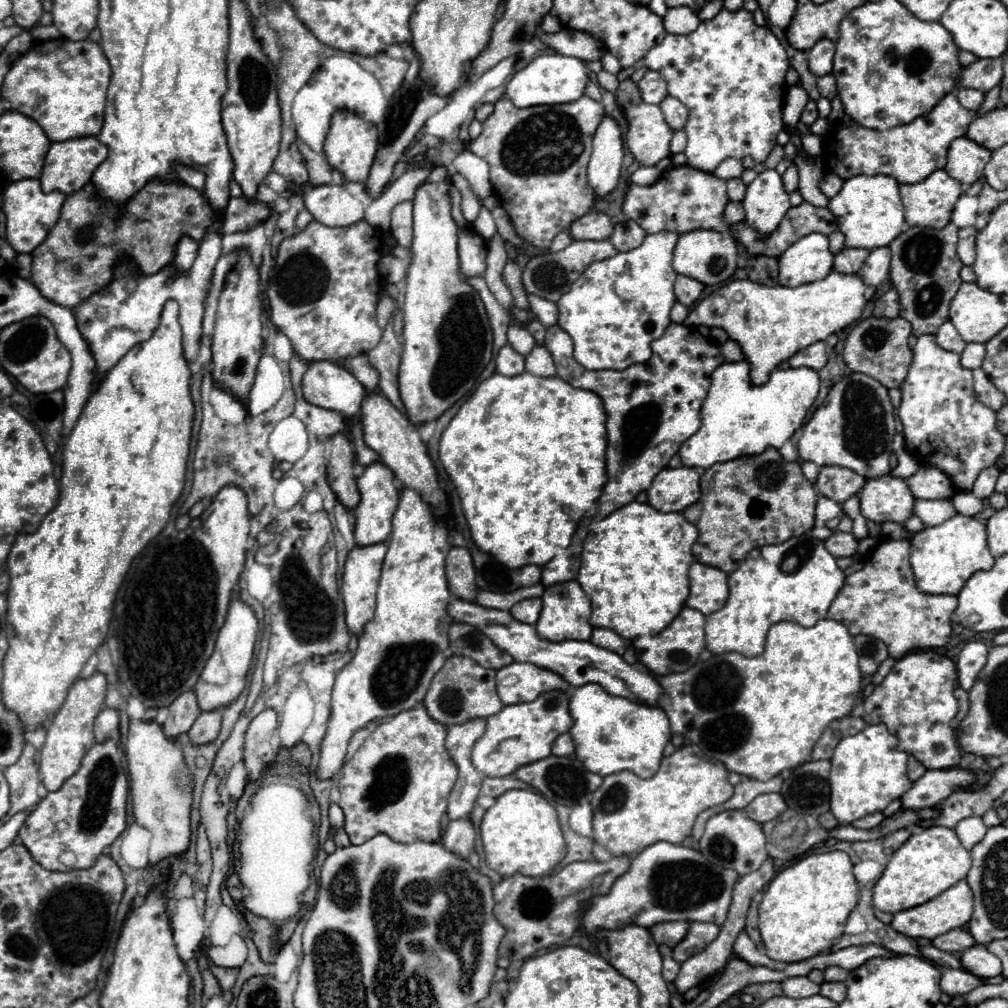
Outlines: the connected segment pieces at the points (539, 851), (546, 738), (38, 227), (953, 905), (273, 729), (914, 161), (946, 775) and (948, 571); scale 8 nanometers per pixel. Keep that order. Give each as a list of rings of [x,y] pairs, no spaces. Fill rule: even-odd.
[[[508,790],[506,794],[498,796],[498,798],[496,798],[496,804],[486,810],[486,814],[484,814],[484,818],[482,818],[482,824],[480,824],[480,836],[482,836],[482,844],[484,844],[484,852],[486,852],[486,864],[488,864],[494,872],[498,872],[500,876],[514,876],[514,874],[520,874],[520,872],[522,872],[524,876],[546,876],[546,874],[550,874],[550,872],[554,870],[554,866],[556,866],[566,854],[566,842],[562,833],[562,826],[560,826],[560,820],[558,820],[558,818],[560,818],[560,806],[564,806],[564,804],[550,802],[550,800],[546,800],[544,796],[540,796],[538,792],[534,792],[534,790]]]
[[[570,688],[570,692],[550,690],[540,694],[534,702],[504,706],[498,714],[490,716],[486,720],[484,736],[472,750],[472,764],[476,770],[484,776],[508,776],[514,774],[516,768],[548,756],[552,742],[572,728],[572,716],[568,712],[572,692],[574,688]]]
[[[18,180],[4,190],[4,214],[6,214],[6,240],[18,254],[30,254],[36,246],[44,242],[48,232],[54,228],[60,208],[66,200],[62,192],[44,194],[38,180]]]
[[[960,880],[958,884],[954,884],[952,888],[948,888],[946,892],[942,892],[940,896],[928,900],[926,904],[920,904],[920,906],[914,906],[910,910],[902,910],[902,912],[896,912],[894,914],[894,920],[892,920],[892,928],[906,934],[906,936],[912,936],[912,938],[936,938],[940,934],[946,934],[954,928],[962,928],[964,924],[968,924],[970,916],[972,916],[972,902],[974,902],[974,896],[972,896],[972,890],[968,886],[966,880]]]
[[[272,708],[260,712],[246,730],[244,744],[244,764],[248,768],[248,778],[258,780],[264,770],[276,760],[280,750],[278,718]]]
[[[950,92],[936,104],[930,114],[920,116],[906,126],[896,126],[892,130],[878,132],[852,122],[850,126],[842,126],[836,132],[838,150],[832,158],[832,172],[838,174],[842,180],[848,180],[858,174],[886,174],[896,178],[900,184],[922,182],[932,172],[946,166],[946,152],[950,142],[968,132],[972,118],[972,112],[968,112],[958,102],[956,94]]]
[[[928,770],[914,786],[900,798],[902,808],[906,810],[922,810],[934,808],[942,800],[946,800],[954,790],[968,788],[976,776],[970,770]]]
[[[956,514],[944,524],[924,528],[910,538],[910,566],[916,576],[916,584],[926,594],[950,594],[956,596],[964,582],[978,570],[990,570],[994,566],[994,556],[987,544],[986,520]]]

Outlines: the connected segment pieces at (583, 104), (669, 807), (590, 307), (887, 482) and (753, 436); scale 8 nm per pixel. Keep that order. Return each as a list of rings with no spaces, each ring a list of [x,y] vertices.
[[[586,94],[568,104],[532,108],[516,108],[508,98],[502,98],[494,104],[494,112],[482,122],[482,134],[468,142],[468,150],[488,162],[494,194],[508,212],[516,234],[530,246],[546,250],[558,232],[566,230],[576,218],[592,208],[594,192],[586,182],[586,166],[592,154],[592,136],[602,118],[604,106]]]
[[[684,744],[668,758],[662,758],[660,770],[652,778],[640,778],[628,770],[604,778],[590,802],[594,810],[592,838],[612,856],[636,854],[660,840],[680,844],[690,836],[696,816],[706,808],[730,800],[732,792],[734,786],[728,782],[728,770],[724,764],[710,762],[700,756],[698,748]]]
[[[658,232],[658,234],[648,234],[644,242],[630,250],[630,252],[620,252],[612,258],[600,260],[590,264],[584,274],[572,284],[570,292],[566,292],[558,300],[558,326],[564,328],[572,342],[574,342],[574,358],[588,370],[624,370],[632,364],[646,362],[652,356],[650,342],[660,338],[664,330],[670,324],[670,310],[676,302],[674,296],[674,280],[676,272],[672,268],[672,252],[676,246],[678,234],[674,232]]]
[[[882,476],[868,480],[860,490],[860,510],[866,520],[904,524],[914,508],[914,496],[904,480]]]
[[[746,360],[720,364],[712,372],[712,386],[700,410],[702,426],[680,448],[682,464],[706,470],[716,462],[728,462],[742,454],[760,454],[768,446],[780,448],[804,424],[818,388],[820,378],[810,368],[776,368],[766,384],[754,386]]]

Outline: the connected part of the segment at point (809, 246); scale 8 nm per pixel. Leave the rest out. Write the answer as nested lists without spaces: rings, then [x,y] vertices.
[[[808,234],[780,256],[780,284],[800,286],[822,280],[832,270],[832,252],[824,234]]]

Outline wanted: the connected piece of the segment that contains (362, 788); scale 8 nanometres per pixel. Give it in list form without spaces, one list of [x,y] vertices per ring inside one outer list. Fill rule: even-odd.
[[[412,708],[380,724],[358,748],[350,762],[344,764],[340,778],[340,802],[344,812],[344,830],[352,844],[364,844],[376,834],[386,834],[396,842],[410,844],[416,840],[436,842],[440,838],[440,820],[446,812],[450,790],[456,782],[458,768],[444,748],[446,728],[432,720],[424,708]]]

